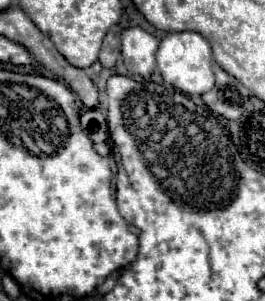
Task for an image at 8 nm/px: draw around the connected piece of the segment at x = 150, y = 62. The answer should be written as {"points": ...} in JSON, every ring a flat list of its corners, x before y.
{"points":[[134,26,122,34,122,58,132,76,148,78,156,68,156,50,160,40,146,30]]}

